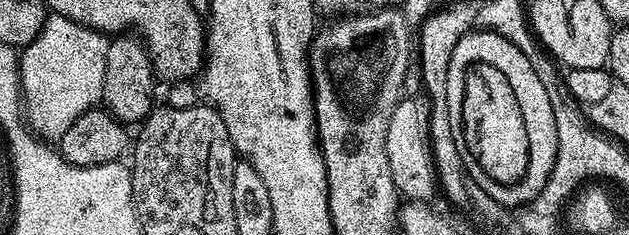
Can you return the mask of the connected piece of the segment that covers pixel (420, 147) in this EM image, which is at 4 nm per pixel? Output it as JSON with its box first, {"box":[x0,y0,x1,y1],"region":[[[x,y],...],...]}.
{"box":[386,96,438,203],"region":[[[405,96],[394,107],[386,131],[386,159],[390,159],[390,175],[401,198],[412,203],[428,203],[438,193],[436,158],[432,155],[432,126],[428,122],[430,109],[423,100]]]}

